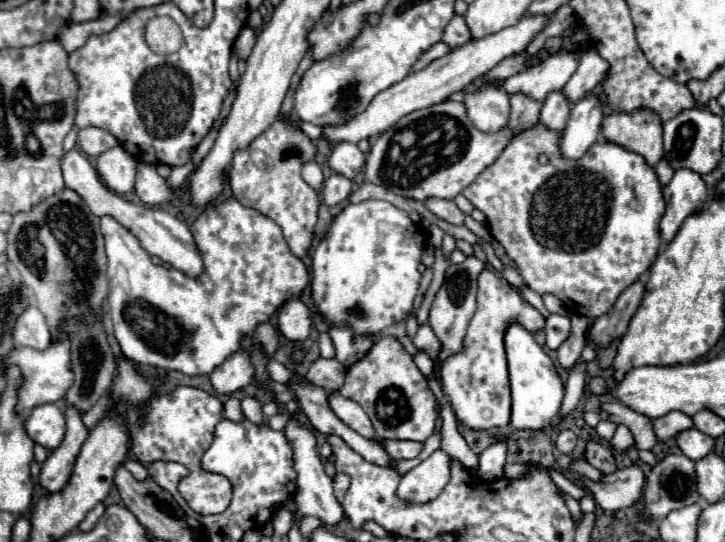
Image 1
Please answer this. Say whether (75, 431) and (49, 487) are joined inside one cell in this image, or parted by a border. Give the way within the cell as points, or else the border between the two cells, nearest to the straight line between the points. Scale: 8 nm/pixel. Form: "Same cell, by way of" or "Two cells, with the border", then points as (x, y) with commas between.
Same cell, by way of (57, 484)

